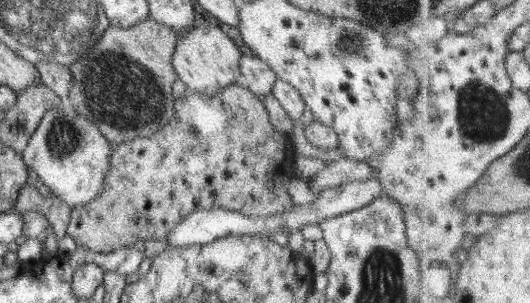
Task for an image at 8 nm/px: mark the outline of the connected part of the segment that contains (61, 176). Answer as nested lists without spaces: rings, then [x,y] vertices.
[[[66,103],[46,111],[38,127],[30,136],[26,148],[22,151],[22,159],[24,159],[27,169],[34,171],[36,177],[44,183],[47,189],[50,189],[50,193],[58,205],[68,205],[74,208],[89,204],[99,195],[104,186],[108,168],[110,168],[110,154],[112,154],[113,148],[114,145],[100,133],[94,123],[86,119],[74,105]]]

